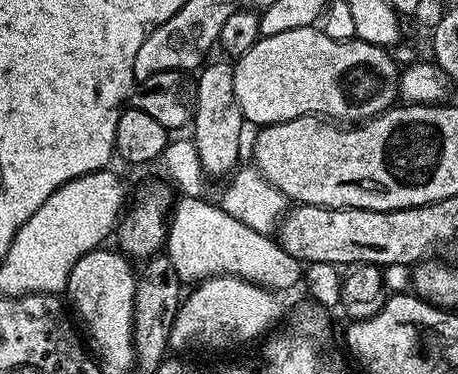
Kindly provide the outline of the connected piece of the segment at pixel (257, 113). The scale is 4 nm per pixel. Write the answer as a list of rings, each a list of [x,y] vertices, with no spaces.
[[[311,26],[263,36],[243,56],[237,57],[233,65],[235,98],[246,122],[254,123],[254,126],[283,124],[292,118],[315,114],[325,114],[330,118],[351,116],[354,119],[351,121],[358,122],[385,112],[395,103],[400,68],[394,65],[385,47],[370,45],[357,38],[333,40],[318,30]]]

